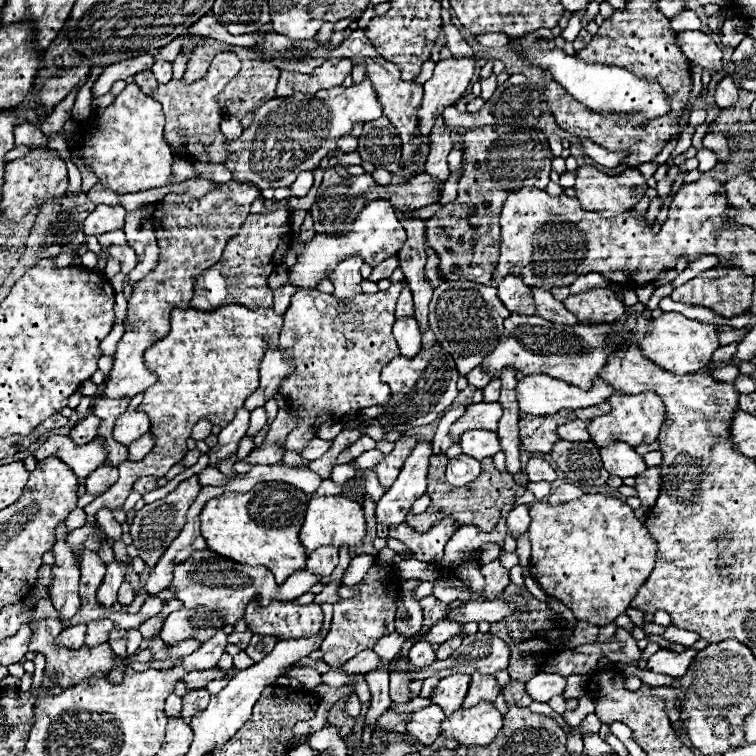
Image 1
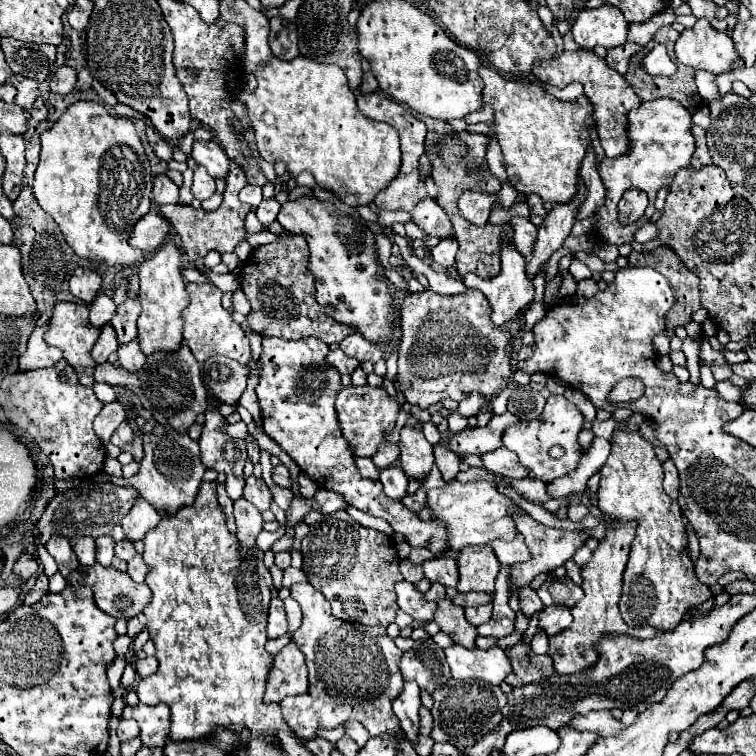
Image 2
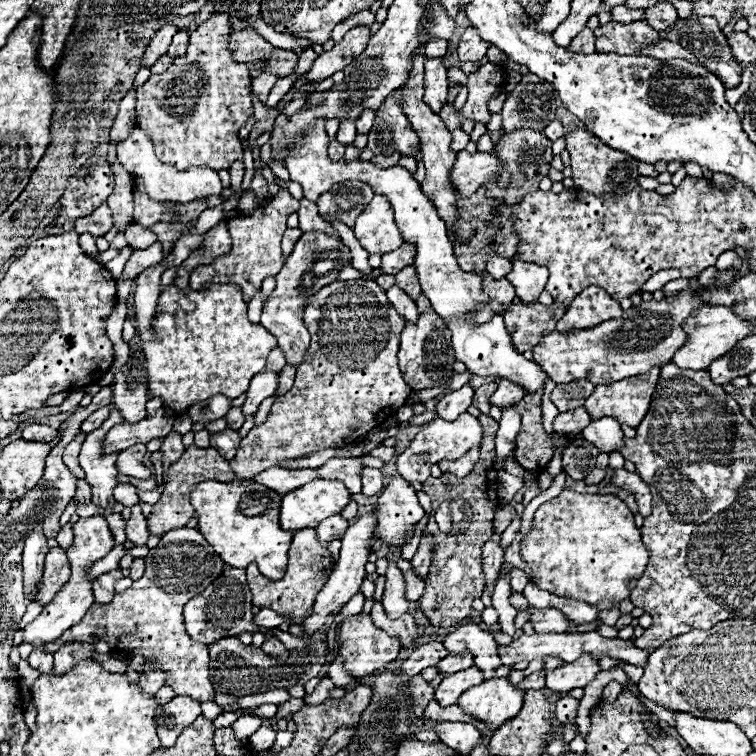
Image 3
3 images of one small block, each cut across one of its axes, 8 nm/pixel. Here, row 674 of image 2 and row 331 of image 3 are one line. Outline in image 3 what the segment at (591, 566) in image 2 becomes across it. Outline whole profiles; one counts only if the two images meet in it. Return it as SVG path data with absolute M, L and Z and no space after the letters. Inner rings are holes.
M588 286L574 298L556 328L560 332L568 332L574 328L594 328L604 320L620 318L622 312L624 310L620 308L618 300L614 300L608 292L600 290L598 286Z

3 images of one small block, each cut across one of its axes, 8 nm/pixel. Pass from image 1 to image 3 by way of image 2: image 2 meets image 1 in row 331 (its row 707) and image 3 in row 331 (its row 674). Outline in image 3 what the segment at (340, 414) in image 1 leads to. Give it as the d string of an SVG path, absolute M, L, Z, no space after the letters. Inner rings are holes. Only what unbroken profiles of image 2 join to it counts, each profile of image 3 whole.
M338 280L324 286L320 292L308 298L302 320L312 334L306 360L296 368L294 388L284 396L278 396L266 422L258 428L254 426L248 436L242 438L240 450L230 460L238 478L254 478L266 468L278 466L298 456L306 456L310 452L348 446L380 426L386 418L394 416L412 392L412 388L400 376L396 358L400 330L406 322L396 314L386 298L386 292L374 280Z

